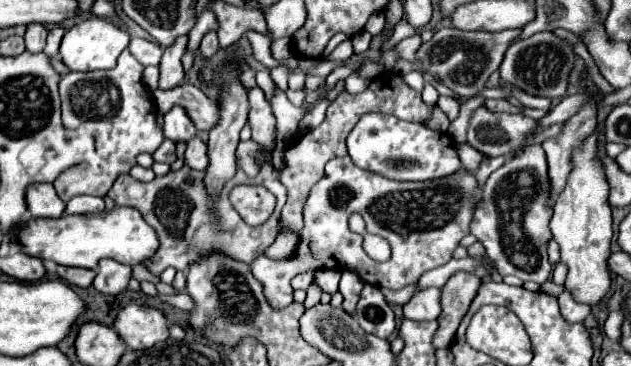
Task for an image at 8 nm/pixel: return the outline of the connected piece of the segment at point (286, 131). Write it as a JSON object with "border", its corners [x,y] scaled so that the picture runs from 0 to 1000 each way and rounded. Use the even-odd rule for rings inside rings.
{"border":[[[439,243],[436,265],[429,276],[429,292],[433,292],[433,314],[439,325],[439,396],[433,413],[433,456],[442,467],[442,462],[448,462],[448,451],[455,451],[448,440],[448,407],[455,407],[455,385],[468,369],[471,342],[483,314],[483,298],[464,292],[445,243]]]}

